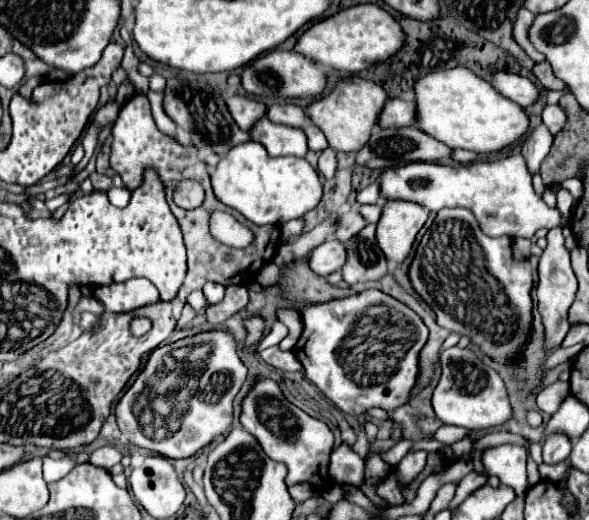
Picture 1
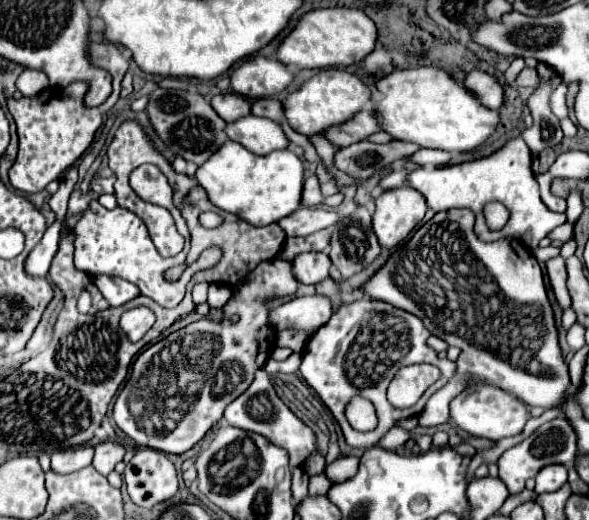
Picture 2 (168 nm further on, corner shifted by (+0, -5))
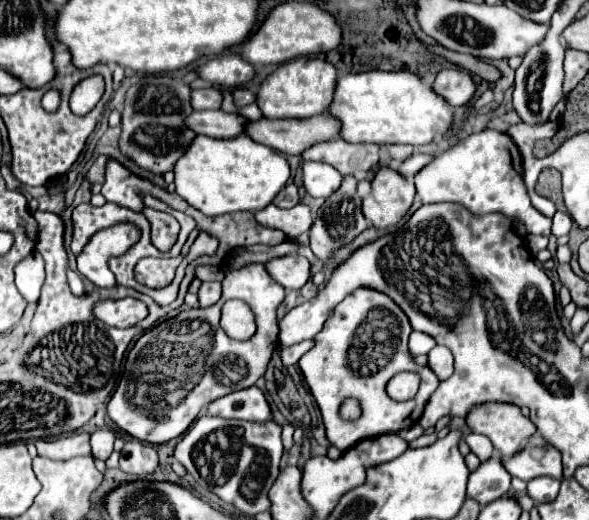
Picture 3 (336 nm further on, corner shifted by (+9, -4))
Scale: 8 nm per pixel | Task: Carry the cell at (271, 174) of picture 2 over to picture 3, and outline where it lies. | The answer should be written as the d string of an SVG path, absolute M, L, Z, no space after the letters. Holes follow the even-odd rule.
M195 136L185 154L175 162L175 192L207 216L239 210L261 210L273 202L289 178L289 164L273 148L249 140L249 136L209 138Z

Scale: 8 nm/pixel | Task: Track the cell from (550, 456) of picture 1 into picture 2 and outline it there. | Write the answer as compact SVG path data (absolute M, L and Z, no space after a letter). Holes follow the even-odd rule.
M546 465L542 471L536 475L536 493L548 493L554 489L560 489L568 479L568 469L566 465Z

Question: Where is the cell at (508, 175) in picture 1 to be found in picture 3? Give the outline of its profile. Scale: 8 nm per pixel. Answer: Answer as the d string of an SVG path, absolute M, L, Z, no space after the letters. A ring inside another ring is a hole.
M483 130L441 152L415 176L415 188L423 204L459 202L473 212L501 212L521 220L529 234L551 234L551 220L533 208L523 184L523 164L515 142L497 130Z

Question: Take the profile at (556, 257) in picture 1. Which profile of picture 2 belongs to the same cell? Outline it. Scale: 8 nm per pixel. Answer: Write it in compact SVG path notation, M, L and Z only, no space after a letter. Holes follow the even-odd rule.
M554 257L554 259L546 261L546 273L548 273L550 287L554 291L558 305L562 307L562 311L566 311L568 307L572 307L572 299L566 289L566 277L568 277L566 275L566 261L562 257Z

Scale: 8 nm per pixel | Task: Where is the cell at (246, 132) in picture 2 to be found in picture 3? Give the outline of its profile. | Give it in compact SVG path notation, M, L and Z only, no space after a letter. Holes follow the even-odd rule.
M193 110L185 118L185 126L191 128L195 134L211 138L231 138L243 134L245 118L239 114L227 114L223 110Z

